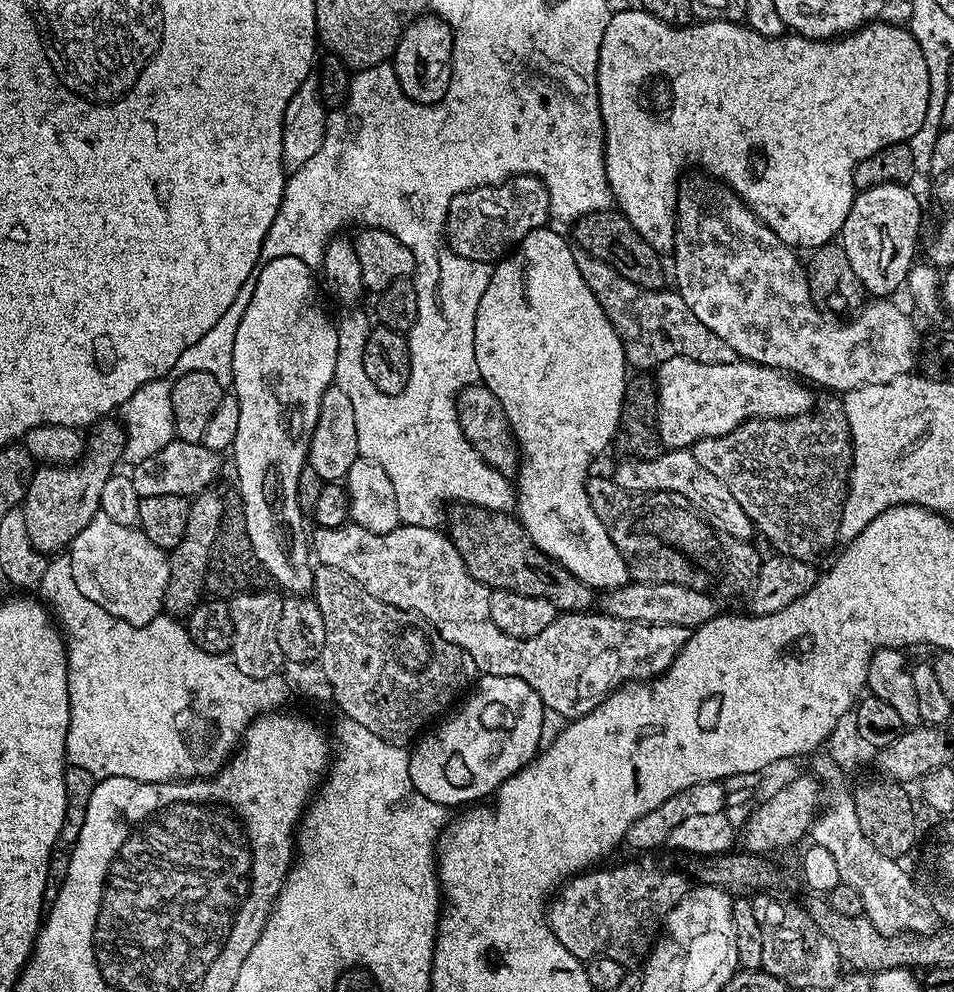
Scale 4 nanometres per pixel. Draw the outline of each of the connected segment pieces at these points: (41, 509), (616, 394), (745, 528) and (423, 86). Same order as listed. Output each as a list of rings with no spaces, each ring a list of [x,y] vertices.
[[[119,419],[99,420],[87,433],[86,451],[79,460],[63,466],[40,466],[33,471],[32,480],[24,490],[22,507],[26,518],[26,534],[30,534],[30,542],[39,552],[63,553],[74,542],[76,535],[82,530],[86,530],[86,522],[90,522],[90,518],[94,518],[100,511],[102,486],[106,486],[109,476],[117,471],[116,463],[121,463],[125,439],[126,429]]]
[[[552,226],[536,228],[495,265],[490,286],[486,286],[474,318],[474,358],[484,387],[493,392],[502,402],[502,410],[506,410],[508,426],[522,457],[514,477],[514,512],[520,525],[538,550],[566,566],[574,578],[586,582],[593,590],[607,590],[629,583],[630,577],[618,546],[614,546],[606,526],[602,526],[602,518],[590,506],[588,467],[595,456],[610,448],[616,435],[626,361],[610,318],[606,318],[598,298],[594,298],[582,274],[578,274],[573,245],[565,240]]]
[[[664,450],[654,460],[625,459],[620,463],[622,464],[614,473],[615,482],[620,488],[626,489],[633,494],[671,494],[673,497],[681,496],[681,498],[676,498],[681,501],[689,500],[689,502],[684,502],[691,505],[693,509],[698,510],[699,515],[707,520],[713,528],[718,529],[719,532],[725,532],[730,534],[730,538],[738,538],[739,540],[751,541],[753,539],[752,519],[746,514],[746,510],[742,510],[742,506],[738,506],[738,501],[734,499],[734,494],[730,490],[726,490],[726,486],[722,486],[722,482],[718,482],[718,478],[714,478],[714,474],[710,474],[704,467],[698,466],[698,461],[694,459],[692,451]]]
[[[435,14],[421,15],[400,35],[400,41],[390,63],[396,69],[396,77],[405,96],[415,104],[438,104],[443,100],[450,86],[453,35],[453,25]]]

